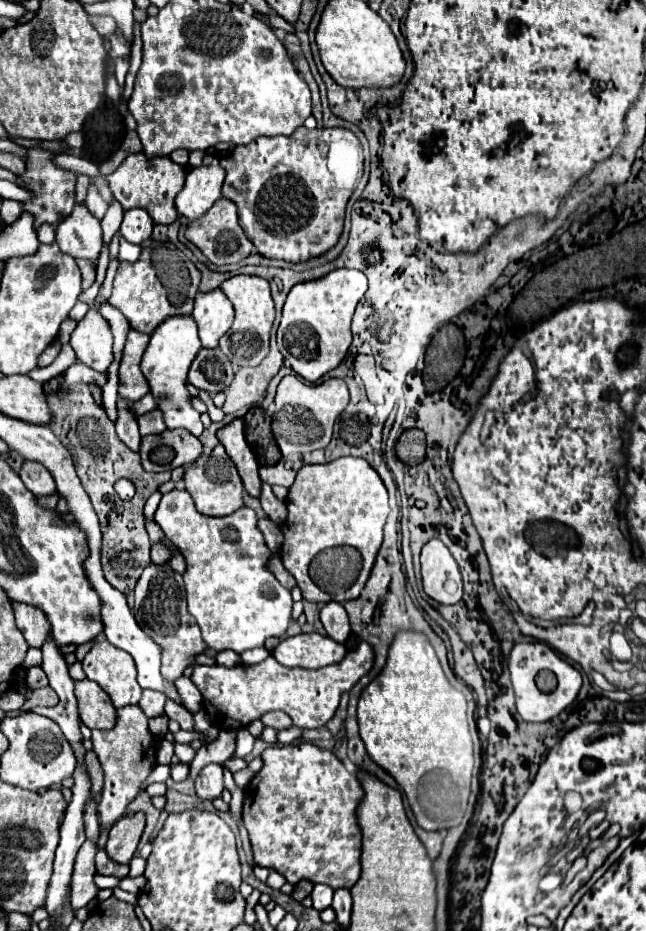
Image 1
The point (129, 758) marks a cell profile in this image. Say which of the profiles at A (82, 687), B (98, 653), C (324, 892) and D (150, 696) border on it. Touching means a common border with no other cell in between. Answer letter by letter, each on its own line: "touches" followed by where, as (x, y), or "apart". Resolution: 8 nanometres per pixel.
A: touches (110, 728)
B: touches (127, 705)
C: apart
D: touches (142, 711)

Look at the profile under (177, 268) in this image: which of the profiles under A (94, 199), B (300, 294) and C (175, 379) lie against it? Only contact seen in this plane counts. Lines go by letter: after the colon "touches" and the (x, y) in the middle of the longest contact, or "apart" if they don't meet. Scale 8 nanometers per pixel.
A: apart
B: apart
C: touches (168, 318)

